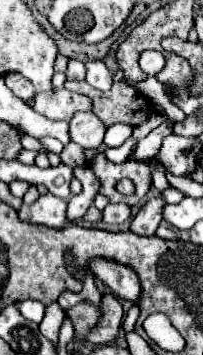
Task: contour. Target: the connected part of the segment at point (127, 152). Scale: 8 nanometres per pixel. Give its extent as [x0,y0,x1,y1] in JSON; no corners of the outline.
[105,138,137,164]

